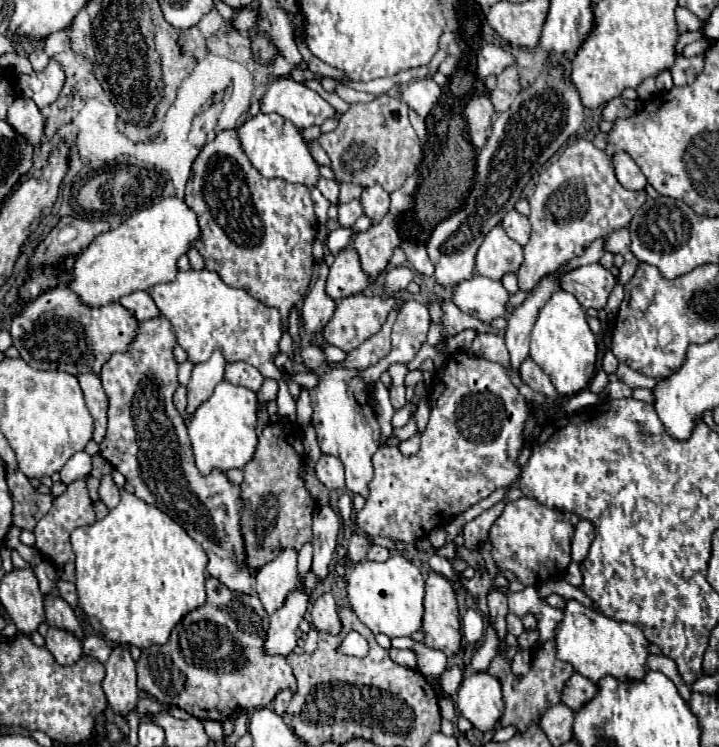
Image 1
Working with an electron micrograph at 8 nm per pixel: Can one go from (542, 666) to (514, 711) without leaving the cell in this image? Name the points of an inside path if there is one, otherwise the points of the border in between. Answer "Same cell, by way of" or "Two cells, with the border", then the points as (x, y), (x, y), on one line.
Same cell, by way of (515, 711)

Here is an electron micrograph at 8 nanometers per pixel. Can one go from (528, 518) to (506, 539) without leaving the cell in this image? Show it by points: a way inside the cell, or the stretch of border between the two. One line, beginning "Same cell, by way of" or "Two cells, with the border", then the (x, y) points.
Same cell, by way of (522, 536)

